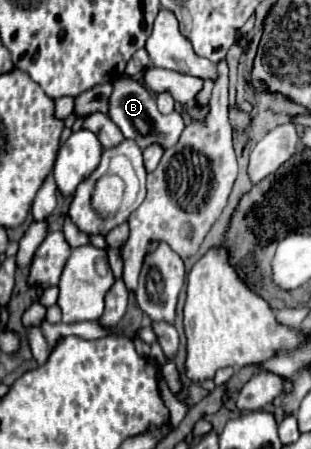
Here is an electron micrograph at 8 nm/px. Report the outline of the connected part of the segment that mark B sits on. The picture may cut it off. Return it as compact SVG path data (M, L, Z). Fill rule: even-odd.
M126 74L114 80L114 90L108 98L108 116L122 130L122 134L126 138L132 138L140 148L148 148L150 144L162 144L164 148L170 148L178 142L184 130L184 120L178 112L160 114L156 106L156 96L150 94L150 90L146 90L146 86L140 80L134 80Z

